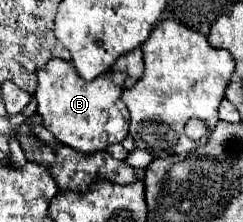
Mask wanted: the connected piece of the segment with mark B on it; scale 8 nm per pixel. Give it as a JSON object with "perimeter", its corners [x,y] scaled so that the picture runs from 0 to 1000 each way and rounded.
{"perimeter":[[[202,270],[152,333],[152,514],[177,532],[177,568],[267,658],[342,685],[391,694],[432,676],[457,649],[498,649],[531,595],[531,505],[498,459],[506,369],[523,333],[432,324],[374,369],[325,351],[292,279]]]}

